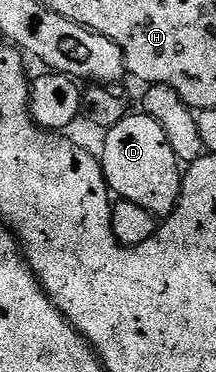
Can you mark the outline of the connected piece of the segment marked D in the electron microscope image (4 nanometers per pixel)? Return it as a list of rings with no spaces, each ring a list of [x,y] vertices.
[[[144,112],[126,113],[119,124],[104,131],[105,143],[99,149],[99,161],[105,173],[105,183],[120,201],[139,204],[154,216],[173,213],[181,195],[182,163],[178,162],[167,136],[151,115]]]

